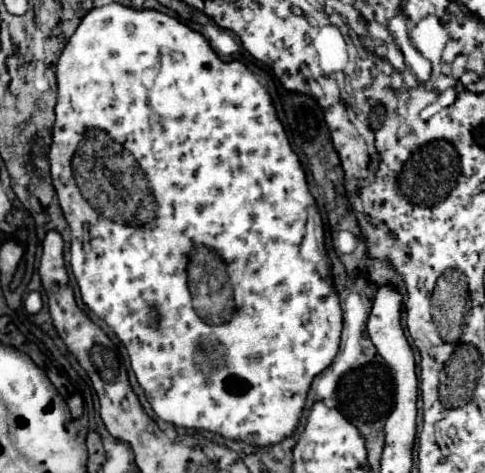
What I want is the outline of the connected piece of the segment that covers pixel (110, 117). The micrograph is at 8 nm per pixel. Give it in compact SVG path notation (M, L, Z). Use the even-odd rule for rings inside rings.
M109 3L109 5L105 5L105 7L91 9L91 11L83 17L83 21L81 21L81 25L77 27L77 31L71 35L67 47L63 49L63 53L61 53L61 57L59 57L59 63L57 63L57 97L59 97L57 107L55 107L57 121L55 121L55 125L53 125L53 145L51 145L51 151L49 151L49 163L51 163L53 187L55 187L55 191L57 191L57 197L59 197L61 209L63 209L63 215L65 215L69 227L71 227L70 266L71 269L73 269L73 275L75 275L77 285L79 285L79 289L81 289L81 297L83 297L85 305L87 305L93 313L97 313L97 315L99 315L99 317L115 331L115 335L123 341L125 349L129 351L131 367L133 367L133 371L135 371L135 375L137 375L139 385L145 389L145 395L147 395L147 399L149 399L153 411L157 413L157 417L163 419L163 421L167 421L167 423L177 425L177 427L207 429L207 431L219 433L219 435L223 435L223 437L227 437L227 439L237 439L237 441L245 441L245 443L261 445L261 447L265 447L265 445L275 445L275 443L279 443L283 437L289 437L289 435L295 431L295 427L297 427L297 421L299 421L299 417L301 417L301 411L303 411L303 405L305 405L305 399L307 399L307 391L309 391L309 385L311 385L313 377L315 377L317 373L321 373L323 369L327 369L327 367L331 365L331 361L335 359L335 355L337 355L337 349L339 349L339 335L341 335L341 327L343 327L343 321L341 321L343 315L341 315L341 307L339 307L339 297L337 297L335 287L333 287L331 261L329 261L327 253L325 253L325 235L323 235L323 225L321 225L319 211L317 211L317 207L315 207L315 199L311 197L311 193L309 193L309 189L307 189L305 173L303 173L303 169L301 169L301 163L299 163L297 155L295 155L295 153L291 151L291 147L289 147L285 129L283 129L283 125L281 125L279 119L277 119L277 113L275 113L275 107L273 107L273 103L271 103L271 97L269 97L267 89L255 79L255 75L253 75L241 61L229 61L229 63L221 61L221 59L213 53L213 49L209 47L209 43L205 41L205 37L203 37L201 33L197 33L197 31L189 29L187 25L179 23L175 17L165 15L165 13L159 13L159 11L151 11L151 9L135 11L135 9L123 7L123 5L119 5L119 3ZM159 69L165 69L165 71L171 75L169 79L165 79L165 83L159 83L159 85L165 85L163 89L155 87L155 85L157 85L155 80L159 73ZM89 129L101 129L101 131L105 131L107 135L111 135L111 139L119 141L119 143L121 143L121 145L137 159L137 163L141 165L141 169L147 173L147 179L151 181L151 191L153 191L153 195L155 195L155 199L157 199L157 219L155 219L155 225L151 225L151 227L131 227L131 225L119 225L119 223L113 223L113 221L109 221L109 219L103 219L103 217L101 217L101 215L99 215L99 213L97 213L97 211L81 197L81 191L77 189L75 179L73 179L73 173L71 173L71 159L73 159L73 153L77 151L77 147L79 147L79 143L81 143L85 131L89 131ZM309 205L311 205L311 209L317 211L317 213L315 213L315 231L317 231L317 245L319 245L319 253L321 253L321 265L319 265L319 263L313 263L313 261L309 261L309 259L305 259L305 257L301 255L301 243L303 243L303 237L305 237L305 231L307 231L307 219L309 219L309 213L307 213L307 211L309 211ZM201 245L215 249L215 251L227 261L227 273L229 273L229 279L231 279L231 285L233 285L233 298L235 302L235 315L233 315L233 319L231 319L227 325L205 325L205 323L199 319L199 315L195 313L193 305L191 305L191 295L189 295L189 287L187 287L187 271L185 271L185 269L187 269L189 253L193 251L193 247L201 247Z

